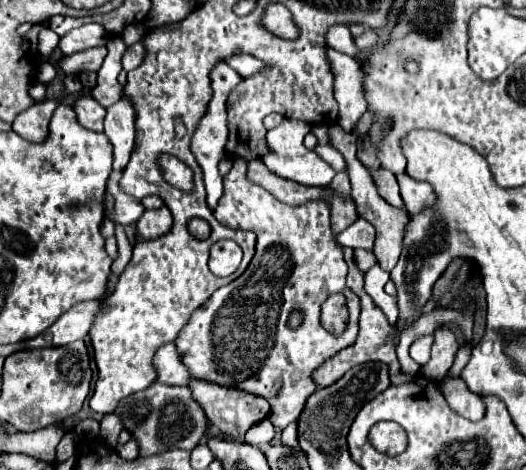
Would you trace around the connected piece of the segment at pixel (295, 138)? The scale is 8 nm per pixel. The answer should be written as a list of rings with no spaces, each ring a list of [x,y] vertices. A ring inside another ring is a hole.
[[[283,118],[283,122],[277,128],[267,130],[265,142],[267,142],[269,152],[263,156],[263,162],[273,174],[277,174],[281,178],[295,180],[305,186],[329,186],[335,176],[335,170],[317,152],[305,148],[303,141],[309,130],[311,130],[311,126],[301,120]]]

